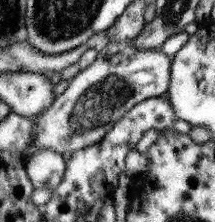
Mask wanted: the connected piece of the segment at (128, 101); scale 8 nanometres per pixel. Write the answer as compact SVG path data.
M131 38L110 41L98 51L94 62L67 82L66 89L40 113L28 117L33 123L31 142L19 152L25 162L37 149L75 152L97 144L132 106L166 93L171 57L152 49L133 49Z

